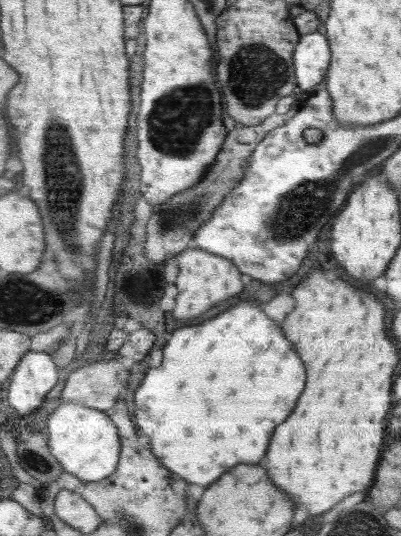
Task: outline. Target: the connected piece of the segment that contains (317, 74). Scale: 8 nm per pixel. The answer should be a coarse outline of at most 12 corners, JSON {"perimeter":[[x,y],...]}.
{"perimeter":[[301,35],[293,54],[297,91],[321,88],[328,37]]}

